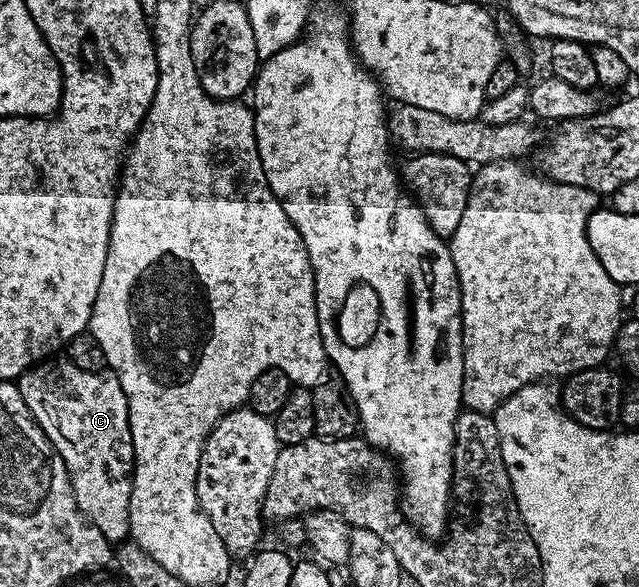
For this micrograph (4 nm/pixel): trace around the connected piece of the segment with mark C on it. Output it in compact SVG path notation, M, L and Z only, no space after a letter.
M46 360L33 365L16 379L19 392L27 404L27 408L33 413L33 418L41 425L41 430L48 436L50 444L57 455L63 460L63 464L69 473L69 483L73 486L73 495L77 501L77 507L85 513L90 522L94 522L103 532L103 536L108 538L110 543L120 544L130 537L129 533L129 501L133 496L133 445L131 444L131 424L129 423L129 409L127 408L127 396L119 384L116 374L112 372L89 372L77 368L75 364L68 360L53 362L57 360Z

